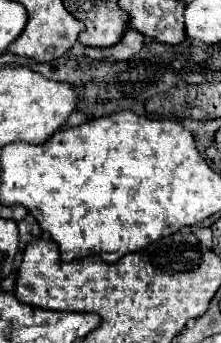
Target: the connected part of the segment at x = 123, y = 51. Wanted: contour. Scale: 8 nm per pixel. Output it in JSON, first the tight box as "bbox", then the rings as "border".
{"bbox":[84,29,144,61],"border":[[[126,29],[122,39],[116,45],[102,47],[102,49],[86,47],[84,53],[90,59],[98,59],[98,61],[124,61],[124,59],[130,59],[132,55],[136,55],[142,49],[142,43],[144,43],[144,35],[140,35],[138,31]]]}

